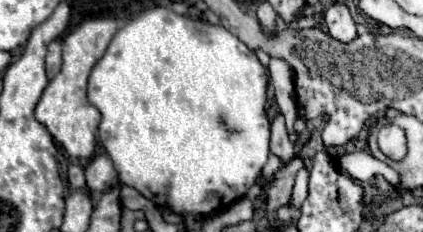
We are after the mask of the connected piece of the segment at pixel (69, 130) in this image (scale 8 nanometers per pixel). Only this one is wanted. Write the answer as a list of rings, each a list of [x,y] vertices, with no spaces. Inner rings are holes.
[[[111,17],[87,19],[77,29],[73,29],[63,39],[63,67],[59,75],[49,81],[35,107],[35,119],[47,127],[55,143],[59,143],[71,157],[89,159],[95,151],[95,137],[101,113],[87,101],[87,77],[99,57],[103,57],[103,51],[107,49],[107,43],[113,39],[115,31],[117,21]]]

